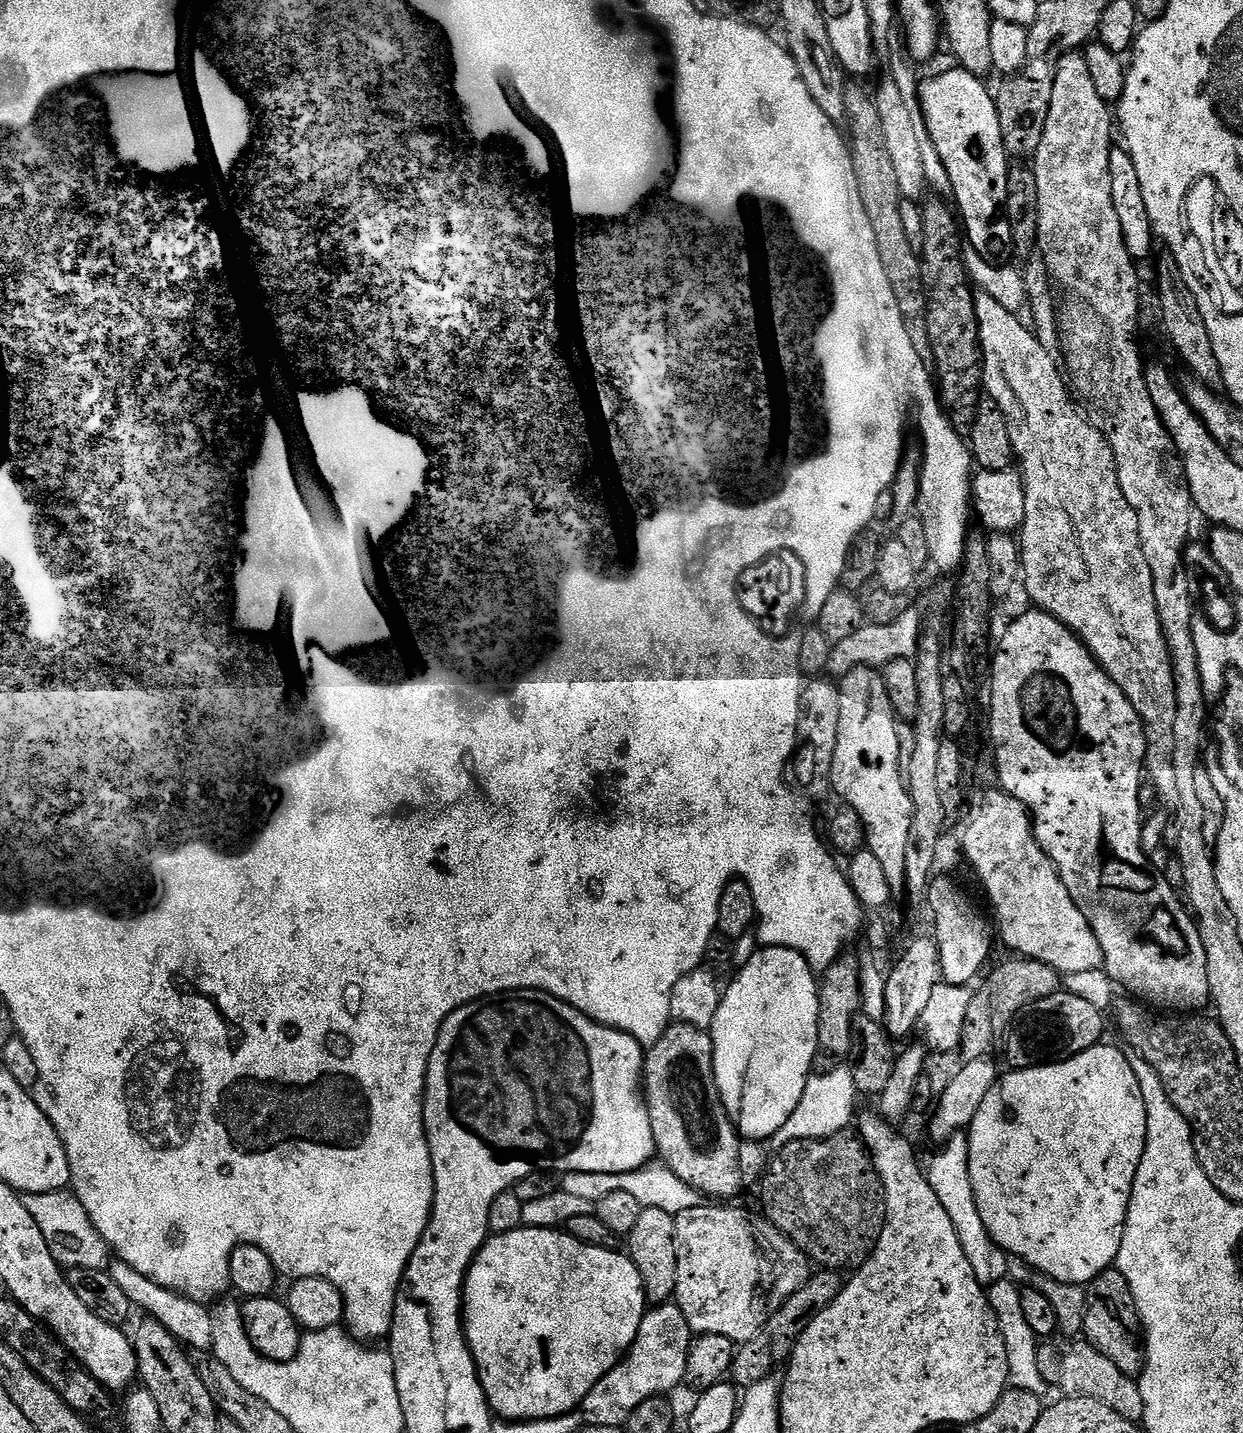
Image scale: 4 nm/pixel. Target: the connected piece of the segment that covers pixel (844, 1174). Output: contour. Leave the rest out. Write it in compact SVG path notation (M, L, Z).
M845 1130L828 1138L796 1139L772 1157L762 1177L764 1189L760 1192L766 1219L786 1238L790 1238L794 1246L801 1248L813 1265L839 1273L843 1273L844 1268L861 1268L872 1257L878 1238L882 1238L886 1223L886 1198L872 1155L859 1135Z

